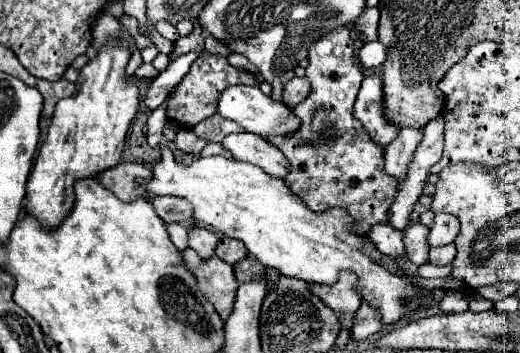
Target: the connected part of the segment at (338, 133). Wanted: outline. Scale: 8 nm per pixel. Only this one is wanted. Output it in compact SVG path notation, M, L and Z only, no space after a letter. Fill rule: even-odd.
M338 27L320 37L308 49L306 77L312 83L312 93L294 107L294 115L302 119L302 127L294 135L268 137L268 141L290 161L290 175L284 181L310 209L326 211L332 205L344 205L356 219L356 231L366 235L374 223L386 223L386 211L394 201L396 179L386 175L382 149L352 115L356 93L362 83L362 69L356 61L348 27ZM316 177L320 177L320 185L312 181Z

